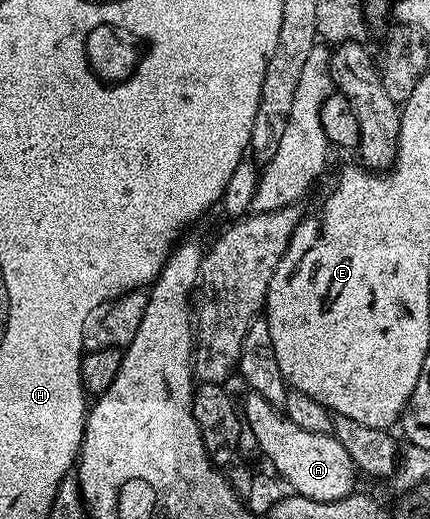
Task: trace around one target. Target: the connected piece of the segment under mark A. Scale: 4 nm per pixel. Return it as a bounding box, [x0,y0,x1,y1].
[242,391,357,502]

